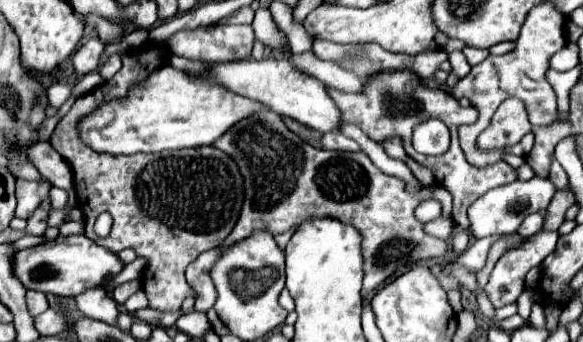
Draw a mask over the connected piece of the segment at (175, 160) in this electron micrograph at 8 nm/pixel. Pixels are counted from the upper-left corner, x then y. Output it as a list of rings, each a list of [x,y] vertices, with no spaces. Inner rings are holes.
[[[156,43],[154,51],[136,51],[126,55],[124,67],[110,81],[104,81],[92,93],[80,97],[68,115],[60,119],[50,143],[72,167],[78,205],[84,213],[86,237],[112,253],[134,249],[138,257],[146,259],[142,287],[148,297],[148,305],[158,311],[174,311],[180,309],[186,297],[194,295],[184,279],[186,267],[202,251],[220,245],[230,235],[240,215],[244,187],[236,163],[214,147],[192,147],[154,155],[98,155],[96,151],[90,151],[76,133],[80,117],[94,111],[100,101],[120,97],[128,91],[128,87],[146,79],[150,71],[162,65],[164,53],[166,49]],[[100,213],[110,213],[114,219],[112,233],[106,239],[100,239],[92,229]]]

